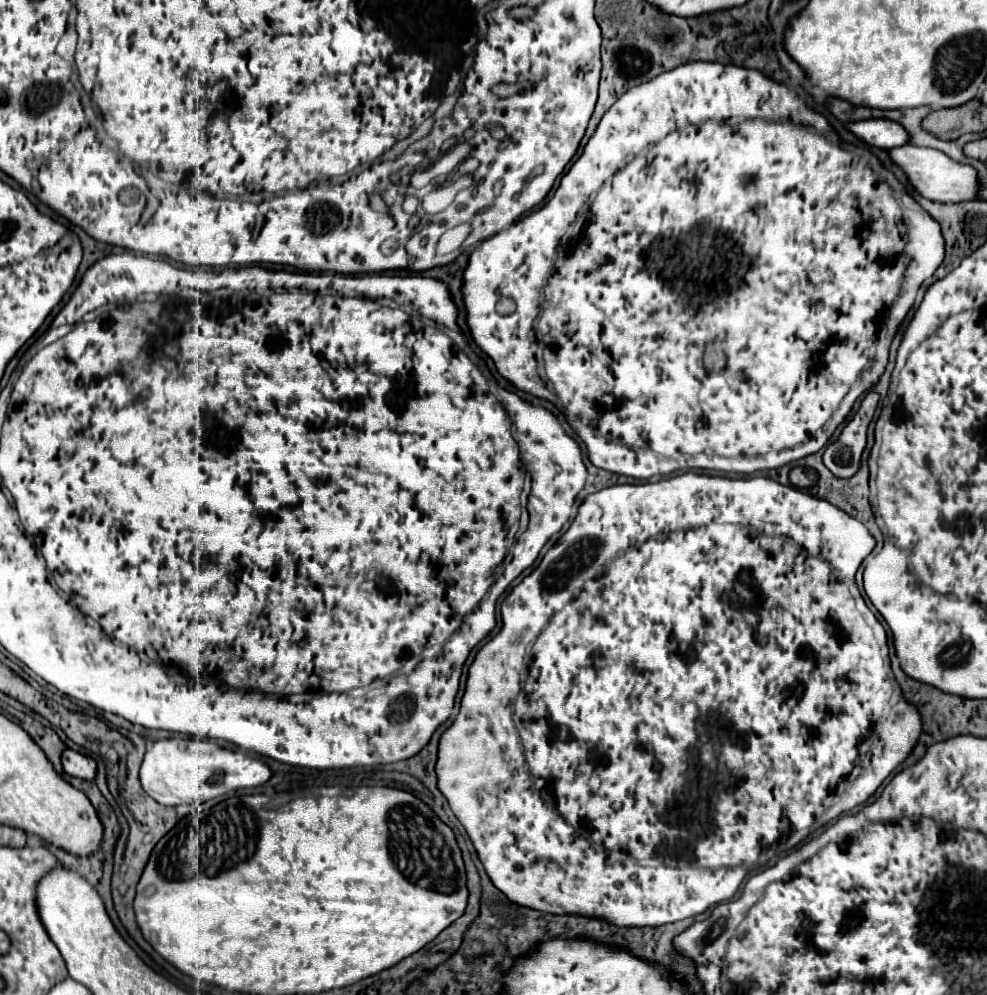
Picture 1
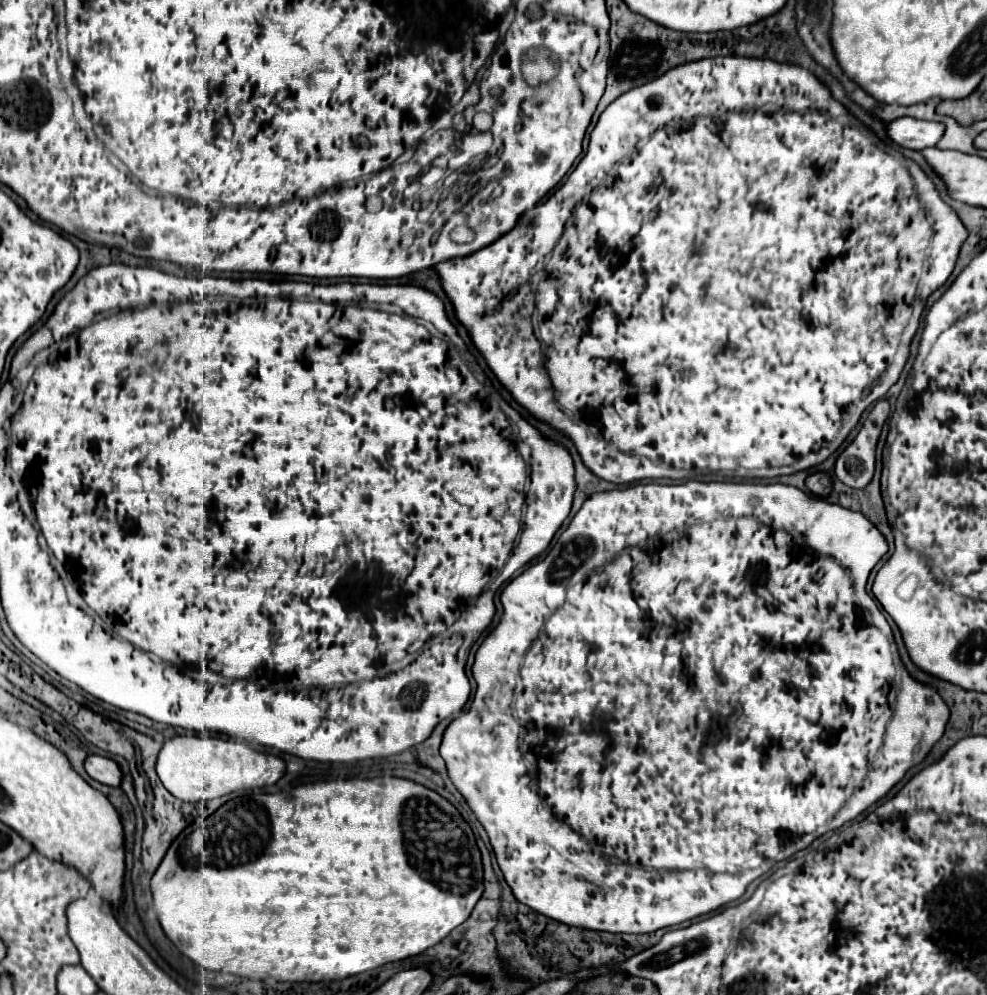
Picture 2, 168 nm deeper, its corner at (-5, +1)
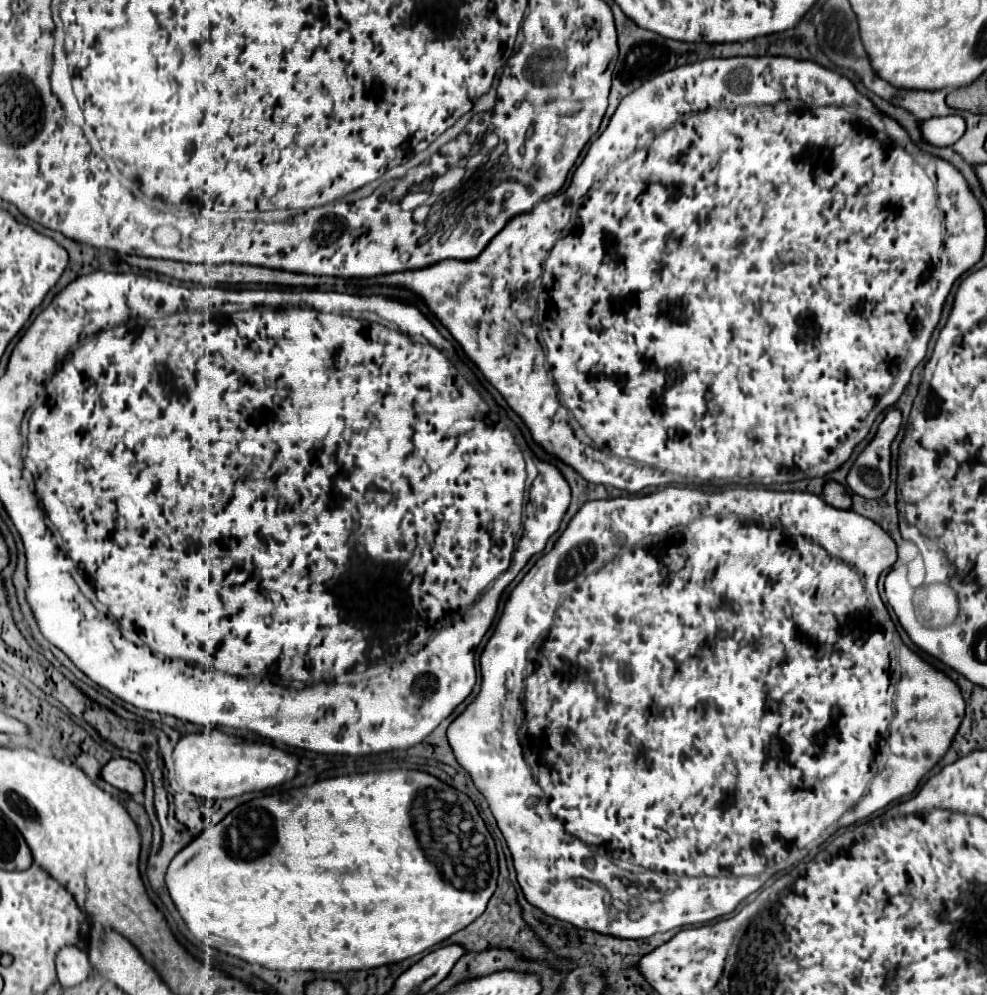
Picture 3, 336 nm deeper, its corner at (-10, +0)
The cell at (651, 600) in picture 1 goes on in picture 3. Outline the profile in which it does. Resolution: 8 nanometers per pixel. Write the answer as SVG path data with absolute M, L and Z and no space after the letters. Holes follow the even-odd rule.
M669 486L664 490L654 490L646 496L592 500L592 502L584 504L580 508L580 512L570 520L568 528L562 532L562 536L558 538L554 548L548 554L544 554L526 572L526 576L520 580L520 584L516 584L514 590L510 592L506 606L504 606L504 612L500 616L500 622L498 622L492 638L488 640L482 656L480 656L480 668L482 668L480 692L478 692L476 700L464 710L464 714L460 714L448 728L448 742L454 750L458 764L472 776L474 786L486 798L488 808L490 808L492 816L496 818L498 828L500 828L500 832L502 832L502 836L510 848L516 878L518 878L518 884L520 884L526 900L532 906L540 908L544 914L554 916L562 922L570 922L576 928L594 930L600 934L612 934L616 938L648 938L648 936L654 936L658 932L668 932L672 928L680 928L680 926L688 926L688 924L704 924L704 922L710 922L714 918L720 918L724 914L734 912L734 908L742 900L746 900L750 894L754 894L770 876L786 871L801 862L814 847L815 849L819 847L819 845L814 844L814 840L818 840L818 838L826 840L838 828L846 828L857 822L867 820L874 812L888 806L890 802L912 794L916 790L918 782L922 780L922 776L950 748L950 742L952 742L962 718L964 718L964 706L966 704L962 700L960 688L946 674L942 674L936 668L932 668L930 664L926 664L918 654L912 652L912 660L910 662L906 660L906 664L900 668L896 644L904 644L904 642L900 640L900 634L896 636L894 622L892 622L886 606L882 604L878 588L876 588L880 572L890 568L894 562L896 562L896 544L890 538L890 534L882 530L882 526L878 526L874 520L864 518L852 510L832 508L820 496L808 491L777 491L762 487L729 487L719 491L703 491L690 486ZM586 858L594 860L592 870L588 870L584 866ZM642 875L647 876L645 881L648 879L651 881L650 887L646 889L646 895L638 898L640 904L632 906L628 886L635 883L636 876Z

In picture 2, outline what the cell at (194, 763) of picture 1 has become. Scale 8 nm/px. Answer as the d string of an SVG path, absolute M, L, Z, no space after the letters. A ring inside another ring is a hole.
M177 735L165 741L159 759L157 775L161 783L177 799L201 803L215 797L229 795L237 789L255 789L277 783L285 773L285 761L277 755L255 751L247 743L233 739L219 739L209 735Z

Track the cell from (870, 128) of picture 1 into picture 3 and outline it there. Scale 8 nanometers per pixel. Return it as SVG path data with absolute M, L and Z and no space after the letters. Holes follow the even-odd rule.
M944 116L930 118L920 122L920 134L930 146L952 146L966 130L962 116Z

